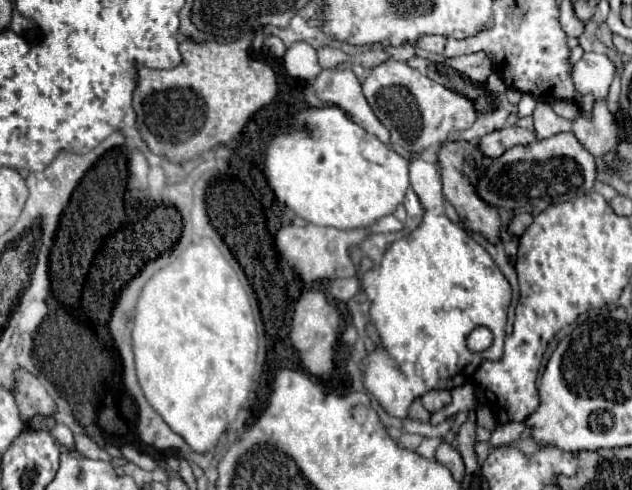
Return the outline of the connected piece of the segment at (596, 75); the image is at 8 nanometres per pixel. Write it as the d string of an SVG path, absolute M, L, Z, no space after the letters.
M585 52L583 58L573 64L571 78L575 84L575 90L585 96L591 94L593 100L607 100L609 86L615 78L615 64L605 54Z

